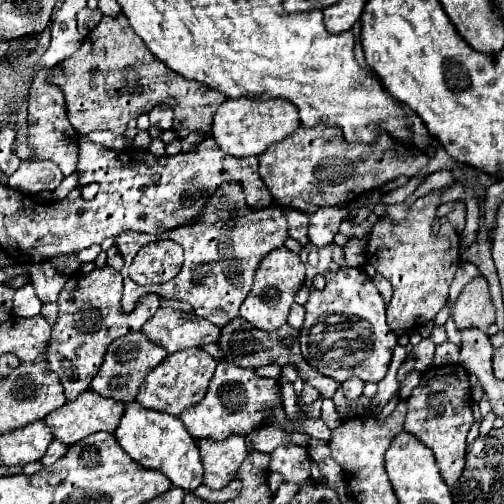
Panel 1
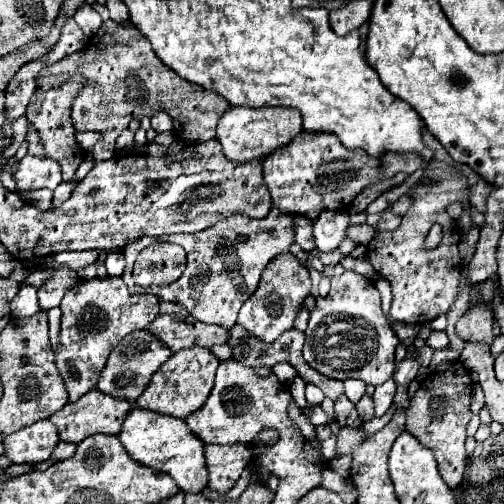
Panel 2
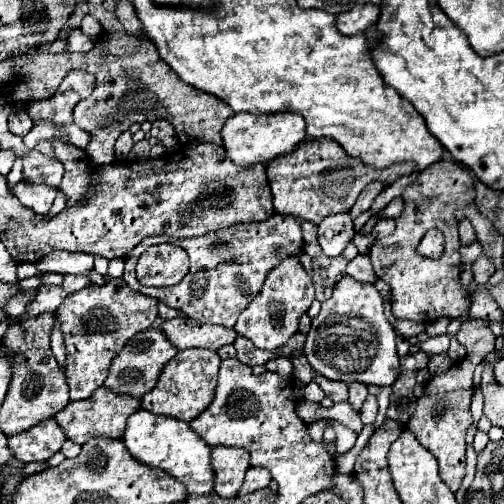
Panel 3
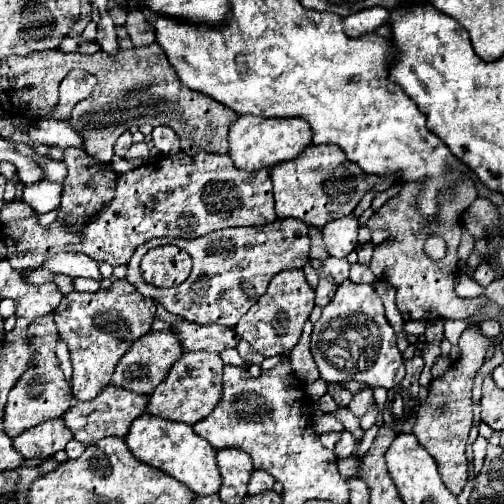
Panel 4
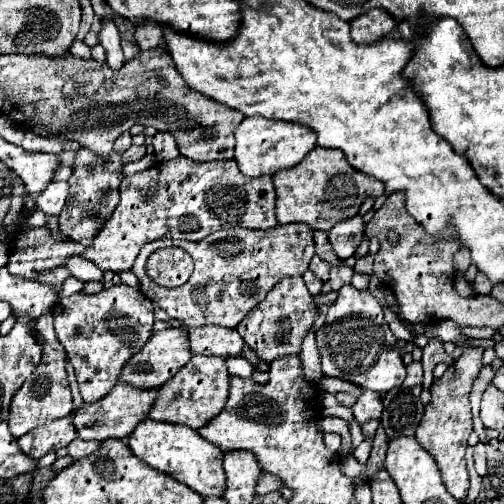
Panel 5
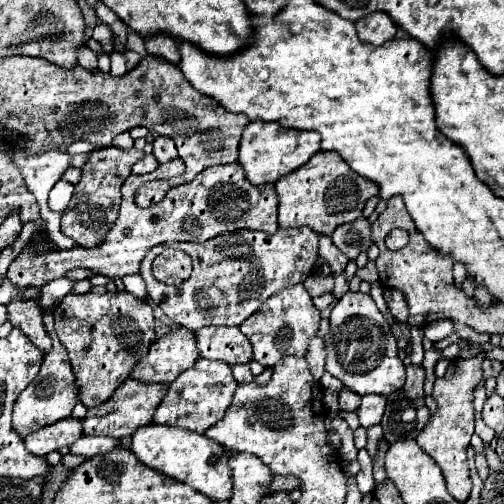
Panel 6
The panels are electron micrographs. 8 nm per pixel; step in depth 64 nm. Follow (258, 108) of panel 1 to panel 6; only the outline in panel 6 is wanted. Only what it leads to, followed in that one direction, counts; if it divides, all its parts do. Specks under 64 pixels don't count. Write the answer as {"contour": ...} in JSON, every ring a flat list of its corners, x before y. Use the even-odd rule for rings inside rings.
{"contour":[[252,120,240,138,238,146,238,164,244,168,246,178,252,184,264,184,264,182,276,182,280,176,300,168,308,162,312,154,320,150,320,134,310,130,292,130,284,128,280,124]]}

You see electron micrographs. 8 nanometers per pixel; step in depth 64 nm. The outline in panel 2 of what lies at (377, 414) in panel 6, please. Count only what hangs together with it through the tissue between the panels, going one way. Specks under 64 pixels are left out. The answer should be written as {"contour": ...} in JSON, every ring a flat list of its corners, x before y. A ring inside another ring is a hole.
{"contour":[[352,378,344,380,344,394,348,396,350,402,356,404,364,396,364,390,366,390,366,384,362,380,352,380]]}

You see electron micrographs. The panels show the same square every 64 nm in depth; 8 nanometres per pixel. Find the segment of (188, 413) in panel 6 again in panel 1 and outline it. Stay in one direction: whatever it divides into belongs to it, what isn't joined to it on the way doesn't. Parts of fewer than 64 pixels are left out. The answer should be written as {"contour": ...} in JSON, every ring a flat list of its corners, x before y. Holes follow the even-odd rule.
{"contour":[[186,348,176,354,168,354,162,360,162,364,158,364,156,368,152,368,152,372,148,372,144,382,140,384,136,402,142,404,144,408,178,416,182,410,202,400,208,388,208,380,212,378,212,372,216,370,216,364,218,362,212,356,208,356,202,348]]}

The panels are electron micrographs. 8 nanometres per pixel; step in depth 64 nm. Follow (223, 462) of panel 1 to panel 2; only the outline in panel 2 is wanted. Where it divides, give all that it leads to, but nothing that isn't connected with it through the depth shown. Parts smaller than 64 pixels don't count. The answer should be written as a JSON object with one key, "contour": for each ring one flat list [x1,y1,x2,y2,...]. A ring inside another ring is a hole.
{"contour":[[246,444,230,446,206,446,206,468,208,468,208,488,216,492,226,492,240,478,242,470,250,464,254,452]]}

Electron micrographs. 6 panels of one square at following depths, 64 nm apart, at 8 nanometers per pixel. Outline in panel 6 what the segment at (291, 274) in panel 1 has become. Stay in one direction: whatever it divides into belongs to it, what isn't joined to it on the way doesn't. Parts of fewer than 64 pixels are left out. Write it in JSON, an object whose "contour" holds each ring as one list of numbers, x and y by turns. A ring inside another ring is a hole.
{"contour":[[294,284,272,294,258,312,248,316,240,324,240,330,252,344,254,360,258,360,266,368,272,368,272,364,276,364,280,358,288,354,302,358,308,350,310,338,318,330,318,324,320,324,320,310,312,304,312,298,306,292,306,288,302,284]]}

